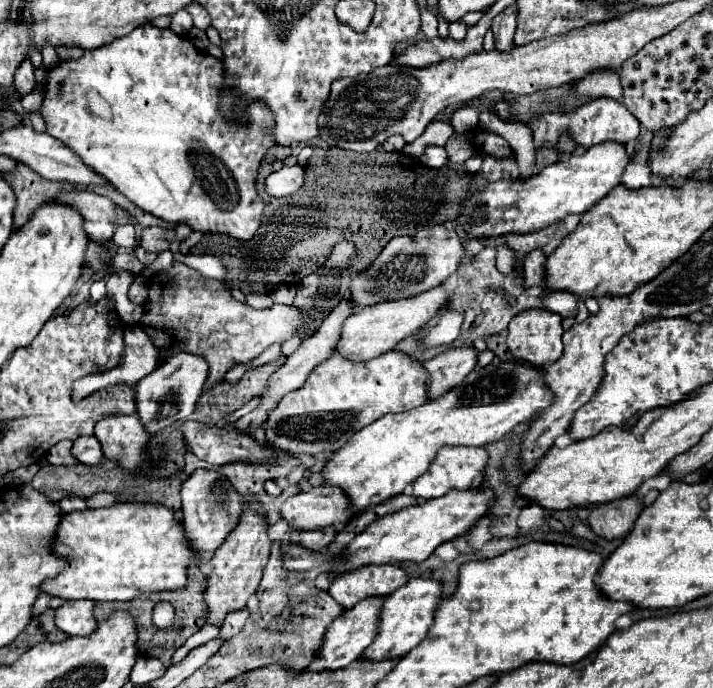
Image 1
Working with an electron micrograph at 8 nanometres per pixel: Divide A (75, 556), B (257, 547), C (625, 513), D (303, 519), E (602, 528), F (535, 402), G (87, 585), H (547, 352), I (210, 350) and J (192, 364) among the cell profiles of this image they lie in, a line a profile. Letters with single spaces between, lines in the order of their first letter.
A G
B
C E
D
F
H
I
J

